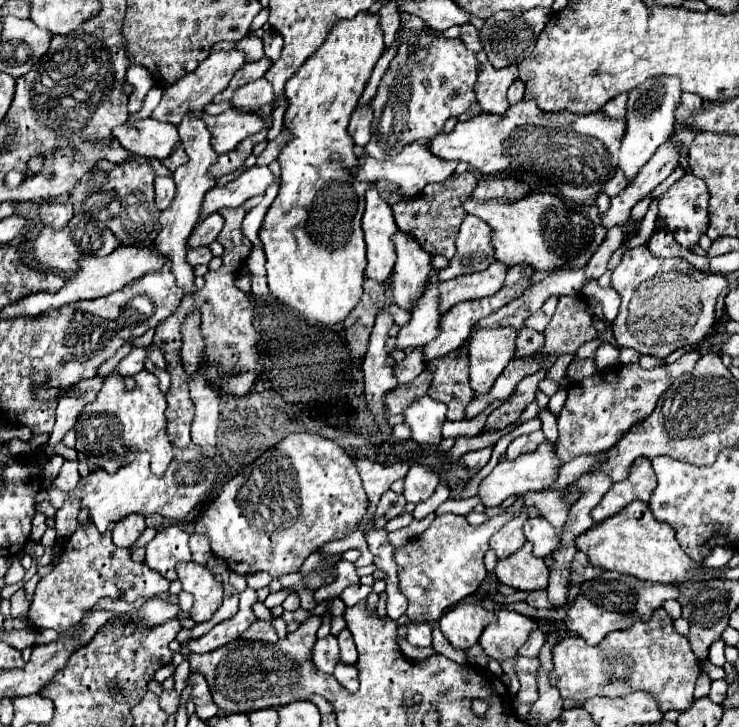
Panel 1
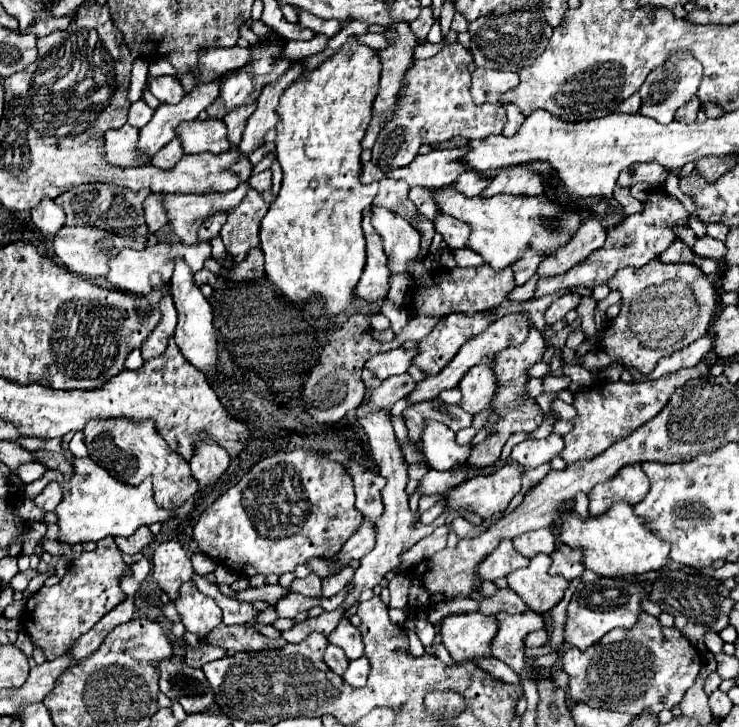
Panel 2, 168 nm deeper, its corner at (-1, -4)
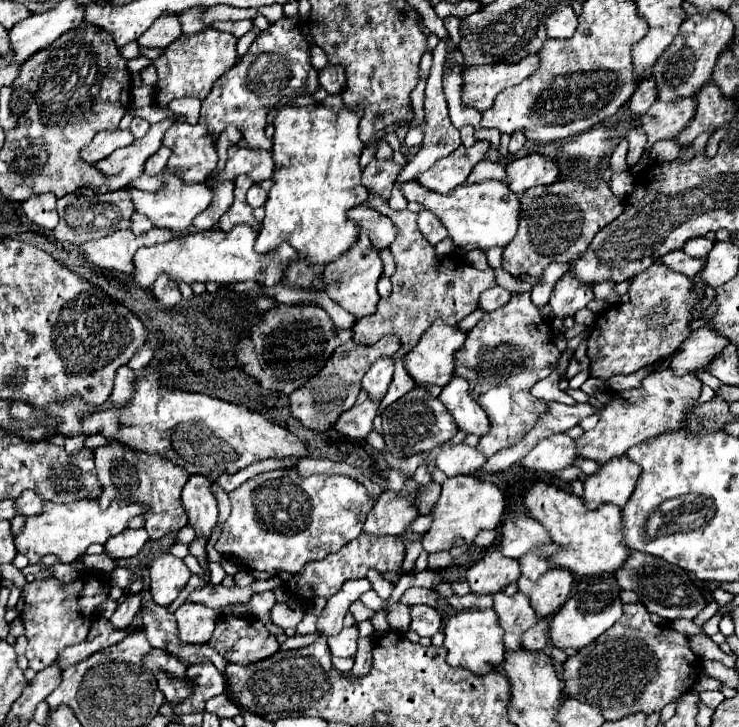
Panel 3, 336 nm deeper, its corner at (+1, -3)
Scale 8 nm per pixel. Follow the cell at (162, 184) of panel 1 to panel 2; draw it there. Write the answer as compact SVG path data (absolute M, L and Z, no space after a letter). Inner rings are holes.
M150 194L144 200L144 216L146 216L146 226L152 232L158 232L160 228L164 228L168 224L166 218L166 210L162 206L162 194Z

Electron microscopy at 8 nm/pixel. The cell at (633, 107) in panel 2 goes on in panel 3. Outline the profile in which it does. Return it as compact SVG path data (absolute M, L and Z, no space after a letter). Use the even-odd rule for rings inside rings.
M644 79L644 81L638 83L636 93L628 101L628 107L632 109L632 113L644 115L654 101L656 101L656 85L654 85L654 79Z

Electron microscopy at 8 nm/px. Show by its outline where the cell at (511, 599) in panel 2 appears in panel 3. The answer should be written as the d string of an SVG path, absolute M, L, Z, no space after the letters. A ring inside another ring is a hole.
M452 595L446 599L452 607L456 607L458 611L464 611L464 609L490 609L492 607L492 597L490 595Z

